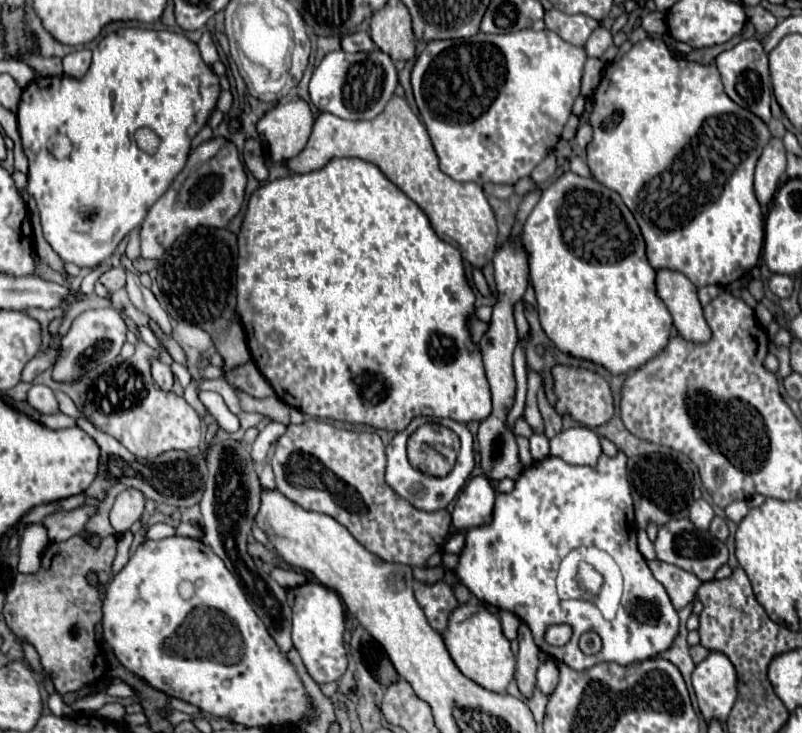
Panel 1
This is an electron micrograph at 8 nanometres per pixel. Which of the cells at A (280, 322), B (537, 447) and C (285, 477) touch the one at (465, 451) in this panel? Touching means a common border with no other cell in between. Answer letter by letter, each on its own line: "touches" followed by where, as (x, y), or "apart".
A: touches (434, 417)
B: apart
C: touches (399, 494)

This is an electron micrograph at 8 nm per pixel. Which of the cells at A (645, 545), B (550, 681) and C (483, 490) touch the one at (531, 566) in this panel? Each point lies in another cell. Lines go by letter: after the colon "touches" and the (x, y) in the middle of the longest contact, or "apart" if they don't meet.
A: touches (638, 548)
B: touches (553, 657)
C: touches (490, 516)

